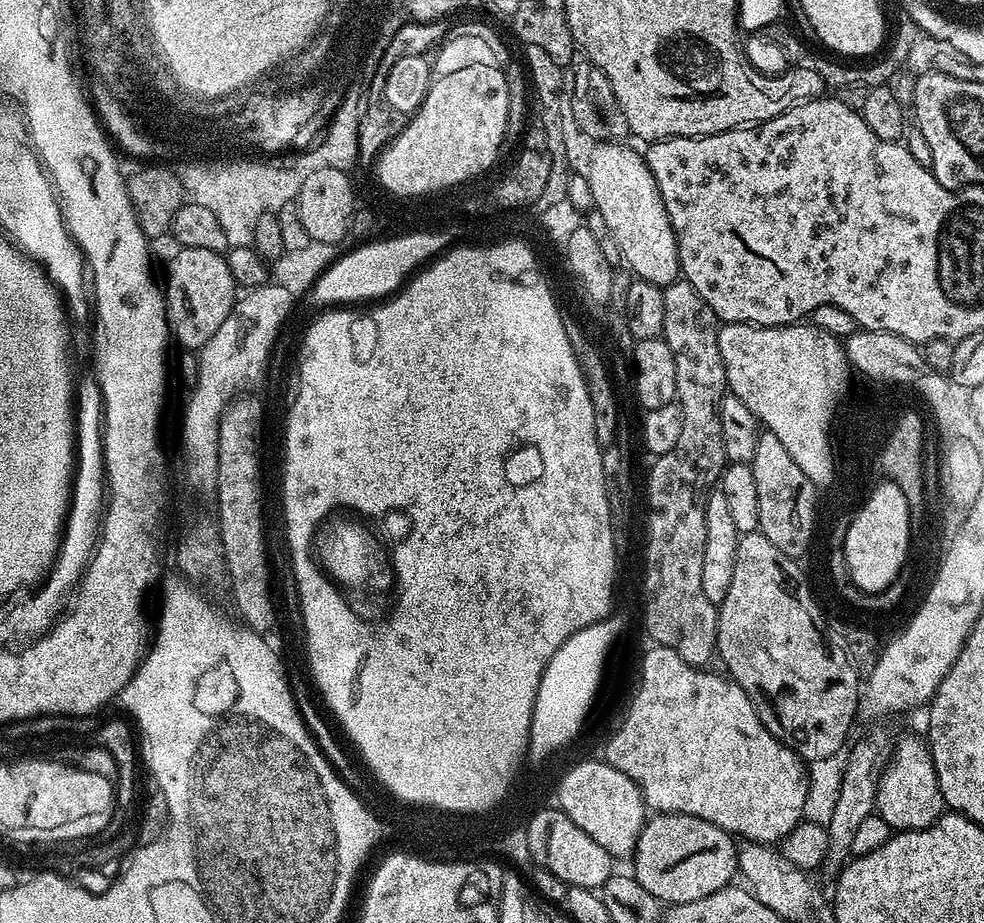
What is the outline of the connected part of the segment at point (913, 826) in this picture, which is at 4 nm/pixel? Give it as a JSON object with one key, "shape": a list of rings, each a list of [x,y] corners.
{"shape":[[[916,736],[897,739],[878,782],[875,815],[881,816],[896,832],[909,832],[930,827],[940,819],[945,808],[927,743]]]}

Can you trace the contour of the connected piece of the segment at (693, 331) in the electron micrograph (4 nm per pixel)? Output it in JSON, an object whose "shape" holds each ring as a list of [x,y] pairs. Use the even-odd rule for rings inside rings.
{"shape":[[[678,278],[664,288],[666,319],[662,322],[663,339],[674,354],[675,403],[682,410],[682,434],[678,446],[658,456],[657,462],[647,469],[652,477],[652,538],[648,553],[648,621],[642,624],[653,645],[674,650],[682,662],[703,669],[717,655],[716,625],[717,605],[706,598],[702,591],[702,553],[706,550],[706,502],[708,493],[717,487],[720,473],[726,467],[722,446],[722,422],[718,422],[720,403],[728,392],[726,366],[722,362],[722,350],[718,350],[718,334],[721,321],[706,306],[702,294],[690,286],[690,282]]]}

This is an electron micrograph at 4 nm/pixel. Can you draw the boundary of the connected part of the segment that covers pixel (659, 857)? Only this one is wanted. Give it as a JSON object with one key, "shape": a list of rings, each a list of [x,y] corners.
{"shape":[[[673,812],[656,814],[645,823],[636,843],[634,875],[638,883],[646,886],[646,890],[650,890],[650,894],[660,900],[661,905],[698,902],[698,898],[706,898],[706,894],[714,894],[714,890],[722,890],[733,883],[732,875],[735,877],[738,872],[737,851],[738,844],[733,837],[702,818],[679,816]]]}

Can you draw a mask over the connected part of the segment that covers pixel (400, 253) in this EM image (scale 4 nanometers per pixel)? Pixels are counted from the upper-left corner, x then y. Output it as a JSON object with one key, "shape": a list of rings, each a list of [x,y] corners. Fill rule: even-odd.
{"shape":[[[409,231],[407,234],[392,234],[389,240],[383,238],[373,239],[370,244],[364,244],[353,252],[341,258],[336,258],[328,265],[328,268],[321,273],[310,291],[310,299],[320,306],[352,306],[357,302],[381,299],[396,291],[398,285],[405,283],[406,278],[411,277],[425,262],[431,261],[437,254],[443,253],[449,247],[450,241],[439,233],[429,235],[416,234]],[[388,264],[400,268],[400,272],[392,272],[388,276]]]}

